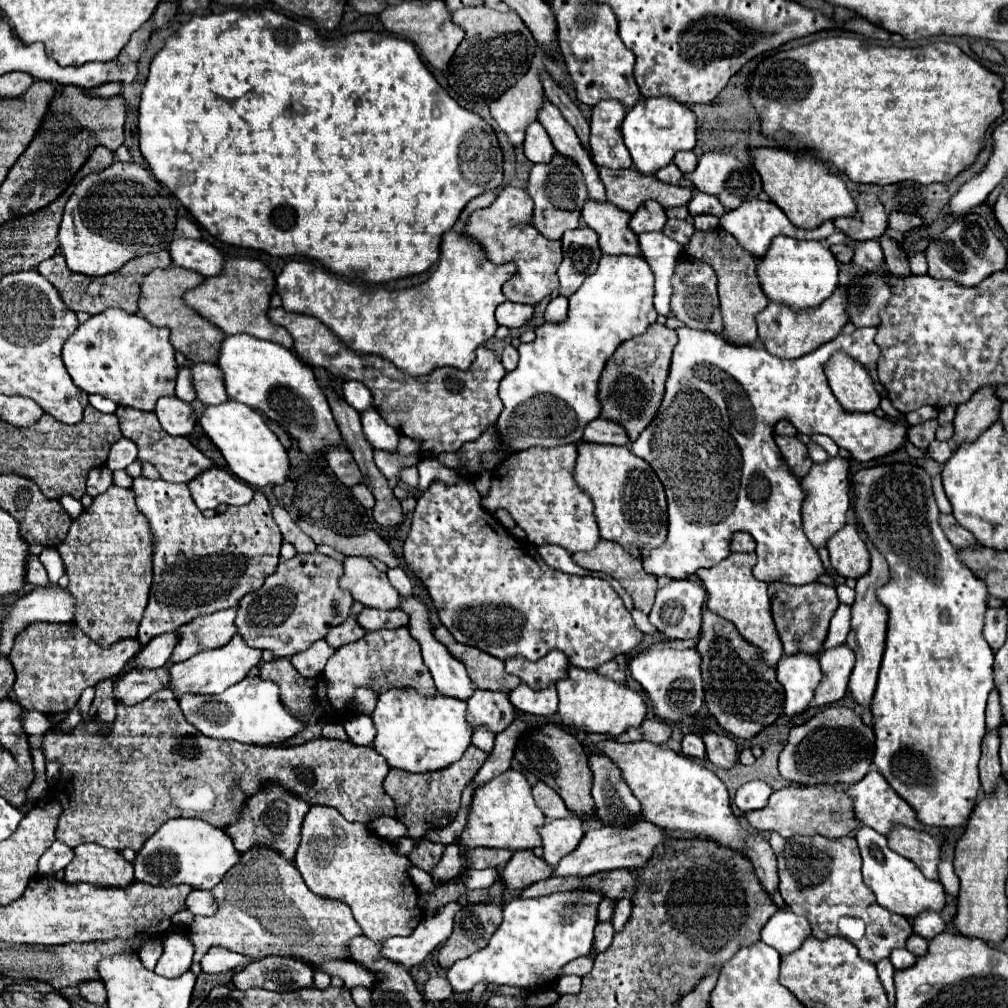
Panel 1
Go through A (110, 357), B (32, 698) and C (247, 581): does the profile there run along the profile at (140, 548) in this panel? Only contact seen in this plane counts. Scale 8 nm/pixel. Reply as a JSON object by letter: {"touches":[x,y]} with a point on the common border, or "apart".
{"A":"apart","B":{"touches":[95,641]},"C":{"touches":[150,558]}}

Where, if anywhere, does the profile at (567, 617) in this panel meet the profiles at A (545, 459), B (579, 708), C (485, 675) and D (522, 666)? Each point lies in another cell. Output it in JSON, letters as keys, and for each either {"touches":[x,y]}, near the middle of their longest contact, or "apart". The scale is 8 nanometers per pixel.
{"A":{"touches":[484,508]},"B":{"touches":[582,668]},"C":{"touches":[470,644]},"D":{"touches":[542,656]}}

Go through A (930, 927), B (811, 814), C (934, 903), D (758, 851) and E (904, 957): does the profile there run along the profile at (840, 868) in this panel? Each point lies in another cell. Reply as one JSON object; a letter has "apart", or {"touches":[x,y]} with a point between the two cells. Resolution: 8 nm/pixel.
{"A":{"touches":[911,926]},"B":{"touches":[809,835]},"C":{"touches":[869,887]},"D":{"touches":[776,861]},"E":{"touches":[895,948]}}

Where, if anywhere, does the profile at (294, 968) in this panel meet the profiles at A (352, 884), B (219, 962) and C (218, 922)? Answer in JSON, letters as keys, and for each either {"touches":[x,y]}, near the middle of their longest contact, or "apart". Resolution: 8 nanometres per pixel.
{"A":"apart","B":{"touches":[244,966]},"C":{"touches":[285,956]}}

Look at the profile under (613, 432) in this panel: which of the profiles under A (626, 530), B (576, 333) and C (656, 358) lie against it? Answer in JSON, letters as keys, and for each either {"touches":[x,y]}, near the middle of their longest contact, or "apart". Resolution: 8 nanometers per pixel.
{"A":{"touches":[604,443]},"B":{"touches":[585,427]},"C":{"touches":[617,424]}}

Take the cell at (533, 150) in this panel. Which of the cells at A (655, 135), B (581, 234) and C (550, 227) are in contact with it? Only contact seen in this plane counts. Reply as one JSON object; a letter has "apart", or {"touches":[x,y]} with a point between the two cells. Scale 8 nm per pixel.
{"A":"apart","B":"apart","C":{"touches":[545,162]}}

